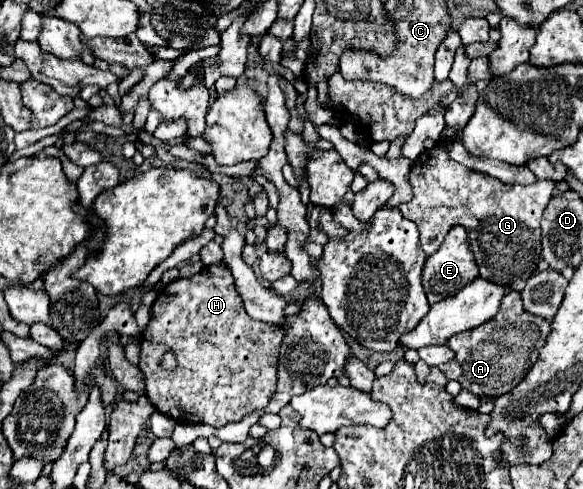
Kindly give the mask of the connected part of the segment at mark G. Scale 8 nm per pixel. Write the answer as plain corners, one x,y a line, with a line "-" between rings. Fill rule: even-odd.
438,143
434,149
424,151
414,161
408,181
412,185
412,201
402,203
398,209
402,211
404,217
412,219
418,225
420,245
426,255
430,255
438,249
438,245
442,243
442,239
446,237
446,233
450,231
452,225
462,225
468,231
468,245
470,245
470,251
474,253
474,259
478,263
482,279
496,283
496,285
502,285
508,291
514,285
526,283
528,277
536,273
538,263
542,259
540,221
542,221
542,213
544,213
548,201
552,199
554,181
538,181
536,185
528,185
528,187
506,185
500,179
486,177
482,173
474,173
468,167
452,161
448,157
444,143

